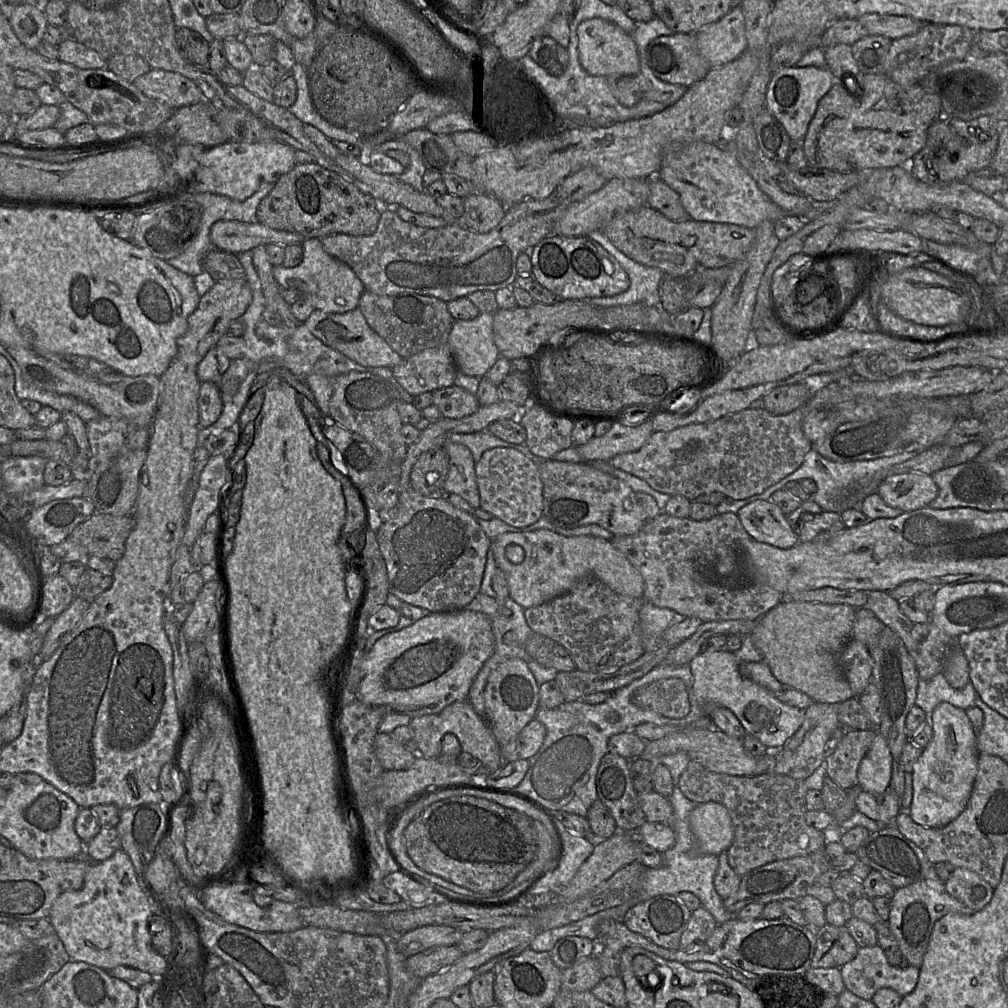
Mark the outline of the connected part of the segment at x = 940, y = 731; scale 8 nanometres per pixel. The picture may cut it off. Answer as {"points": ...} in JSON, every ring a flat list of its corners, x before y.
{"points":[[940,703,930,714,933,737,913,765,913,798,908,810,912,820,924,827,942,827,965,810,977,775,977,732,966,710]]}

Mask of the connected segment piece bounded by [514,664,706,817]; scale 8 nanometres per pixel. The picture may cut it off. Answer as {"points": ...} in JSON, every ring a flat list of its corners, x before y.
{"points":[[659,664,643,677,610,693,602,703,588,705,574,701,564,702,553,709,539,707,535,720,545,726,546,736,538,752,528,760,529,767,523,780,514,789,536,799,553,811,564,811,586,817,591,805,597,799,596,774,602,758,608,753,608,741,613,735,632,730,635,726,645,723,685,728,706,715,699,704,690,703,690,711,685,717,673,719,654,711,640,709,632,703,636,690,666,678,681,679,688,689,693,682,688,665]]}

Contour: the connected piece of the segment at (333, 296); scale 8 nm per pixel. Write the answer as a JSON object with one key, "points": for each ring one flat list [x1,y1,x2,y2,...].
{"points":[[319,238,306,239,301,245,303,258,300,264,291,268,273,266,273,277,279,287,298,292,315,310,345,313,357,308,365,287,352,268,325,252]]}

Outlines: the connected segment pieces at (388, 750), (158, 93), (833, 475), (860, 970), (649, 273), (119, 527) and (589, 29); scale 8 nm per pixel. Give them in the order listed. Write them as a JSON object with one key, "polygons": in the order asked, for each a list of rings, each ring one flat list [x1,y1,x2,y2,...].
{"polygons":[[[378,732,375,737,375,753,384,770,406,770,410,768,417,753,407,751,391,734]],[[150,69,132,83,147,97,174,110,204,99,196,83,177,72]],[[811,448,811,450,805,455,802,464,793,473,789,474,776,484,770,486,762,493,753,495,749,498,742,500,724,498,720,503,715,506,716,513,737,513,740,508,749,504,752,501,769,499,774,492,782,489,787,483,793,481,799,482,802,479,807,478,813,480,817,486,817,491,813,495,811,495,811,499,815,503,817,503,823,511,836,512,836,498,840,495,841,491,848,487,851,483,858,481,864,477,872,477,875,473,880,470,906,462,912,459,916,454,918,453,902,453,875,460,838,463,824,458]],[[879,945,860,947,855,958,840,967,840,971,846,989,870,1001,875,992,881,988,891,988,904,997,914,990,919,978,919,969,915,966,909,965,901,969,891,965]],[[603,231,591,232,587,234,587,236,598,241,613,257,615,257,615,259,627,273,630,279,630,285,626,291,613,296,585,297,580,300,585,303,597,306,618,306,634,303,644,303,649,306,660,304,658,288,659,283,664,276,664,273,660,269,656,267,645,266,632,260,616,246,614,246,613,243,604,235]],[[94,513,84,522,78,524,71,532,69,539,83,546,88,556,102,556,117,562,124,554,125,542,133,530,135,519,133,514,112,516]],[[602,18,581,22,577,28,579,60,593,76,621,77,640,73,640,57,631,34,616,24]]]}

